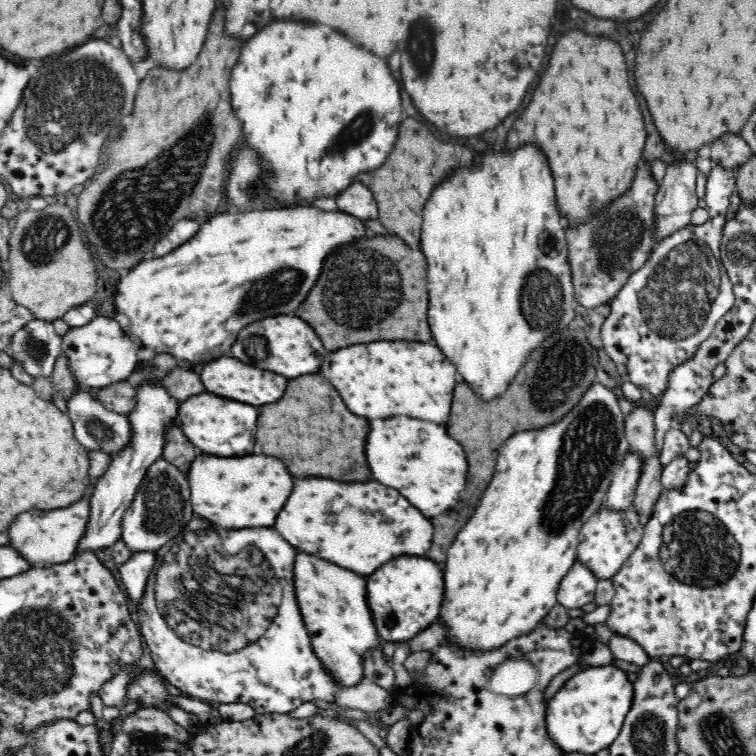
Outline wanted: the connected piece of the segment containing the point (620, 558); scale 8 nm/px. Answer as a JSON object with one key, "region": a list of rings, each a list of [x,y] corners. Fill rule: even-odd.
{"region":[[[633,505],[626,508],[624,512],[612,512],[607,507],[602,508],[594,516],[590,516],[586,524],[583,524],[576,558],[585,564],[598,580],[611,580],[638,546],[643,530],[644,525],[640,523],[639,514],[633,509]]]}

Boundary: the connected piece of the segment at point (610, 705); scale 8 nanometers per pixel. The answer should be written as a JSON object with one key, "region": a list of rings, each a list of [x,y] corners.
{"region":[[[614,665],[600,667],[587,666],[587,668],[574,674],[558,690],[558,694],[552,700],[548,700],[545,730],[547,730],[551,741],[560,747],[562,752],[580,752],[582,754],[595,755],[597,752],[608,749],[610,744],[616,740],[620,729],[622,729],[624,720],[632,708],[633,695],[633,682],[628,680],[626,671]]]}

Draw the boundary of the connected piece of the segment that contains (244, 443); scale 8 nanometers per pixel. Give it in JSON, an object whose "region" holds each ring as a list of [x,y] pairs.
{"region":[[[212,394],[190,396],[179,404],[176,418],[184,435],[200,451],[212,456],[246,456],[252,454],[256,444],[256,420],[258,410],[248,404],[224,400]]]}

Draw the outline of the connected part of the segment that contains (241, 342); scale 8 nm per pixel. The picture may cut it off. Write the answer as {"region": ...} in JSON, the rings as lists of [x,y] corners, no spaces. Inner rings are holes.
{"region":[[[276,316],[276,318],[260,320],[240,330],[240,336],[232,346],[232,356],[242,360],[244,364],[262,370],[272,370],[286,378],[296,378],[298,374],[318,372],[320,364],[324,362],[324,356],[328,356],[328,350],[322,346],[314,328],[304,320],[292,316]]]}

